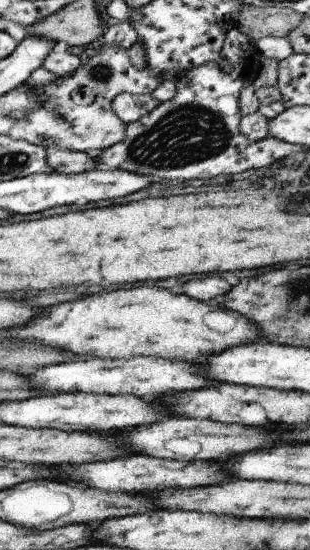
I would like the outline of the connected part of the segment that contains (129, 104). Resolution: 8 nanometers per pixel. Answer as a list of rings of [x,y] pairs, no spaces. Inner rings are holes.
[[[120,93],[112,101],[112,110],[125,124],[137,121],[140,117],[151,113],[159,105],[157,99],[149,94]]]

